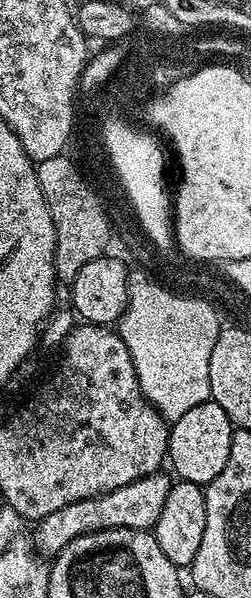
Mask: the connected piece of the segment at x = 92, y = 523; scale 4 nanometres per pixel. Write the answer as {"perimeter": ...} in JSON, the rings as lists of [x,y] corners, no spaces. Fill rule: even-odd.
{"perimeter":[[[156,472],[116,490],[107,490],[92,498],[65,504],[65,508],[57,508],[57,512],[49,512],[49,516],[38,519],[36,526],[39,527],[33,533],[33,545],[40,555],[54,556],[63,551],[65,544],[89,532],[109,528],[150,531],[157,524],[157,516],[161,516],[161,508],[165,508],[165,496],[169,496],[171,484],[170,477]]]}

